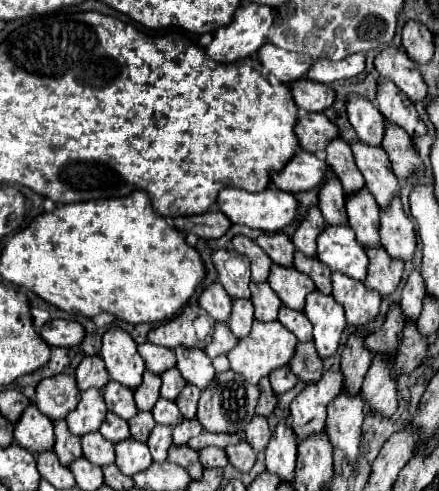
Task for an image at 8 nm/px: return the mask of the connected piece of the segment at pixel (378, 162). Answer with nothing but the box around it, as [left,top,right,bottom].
[352,142,400,208]

